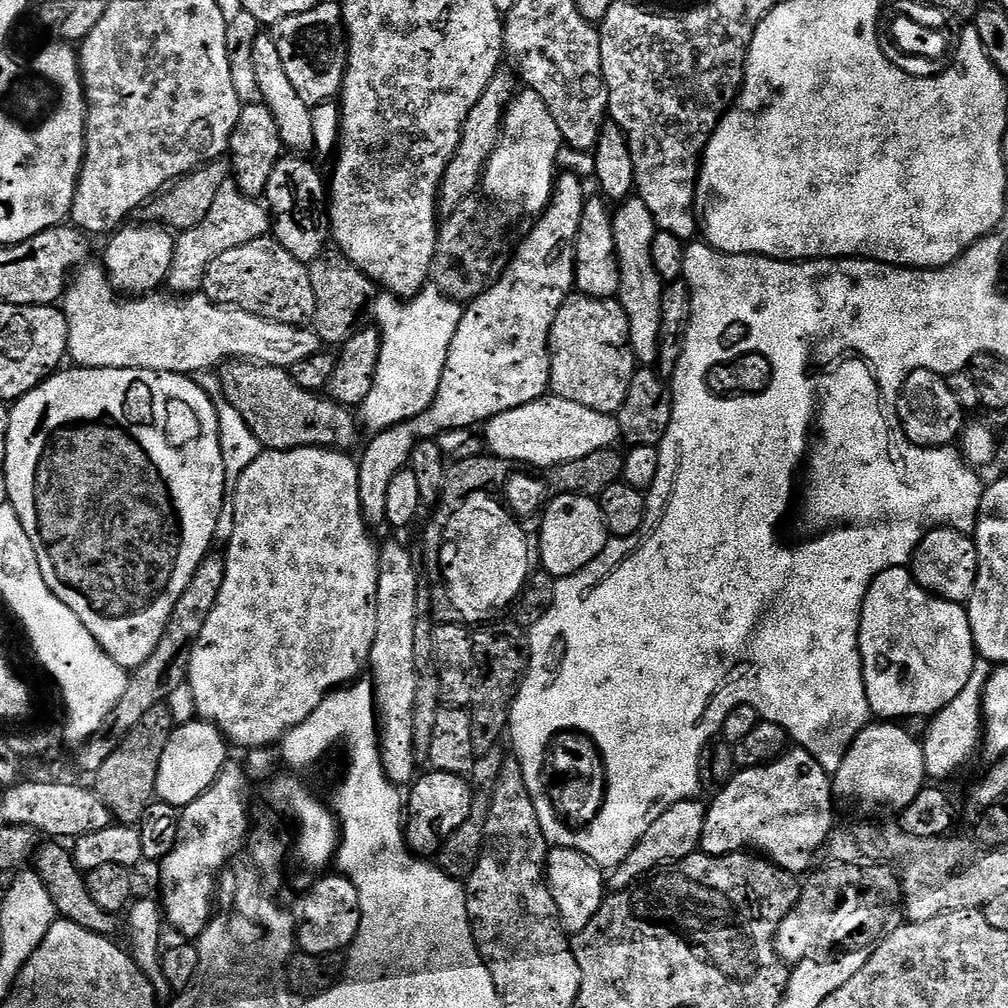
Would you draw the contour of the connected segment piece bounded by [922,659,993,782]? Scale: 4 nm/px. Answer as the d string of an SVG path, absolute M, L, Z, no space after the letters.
M977 659L974 670L970 674L970 682L954 698L954 702L946 705L941 712L931 717L929 730L922 739L924 765L927 779L932 782L944 780L952 776L975 752L982 748L984 734L984 687L992 677L993 665L987 660Z

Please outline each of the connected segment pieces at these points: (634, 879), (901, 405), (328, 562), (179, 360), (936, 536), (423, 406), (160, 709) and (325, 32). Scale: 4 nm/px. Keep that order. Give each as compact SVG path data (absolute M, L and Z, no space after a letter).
M700 798L683 800L665 807L661 812L664 812L661 816L660 813L653 815L649 829L646 830L646 834L642 834L634 850L626 854L626 858L617 868L611 869L606 884L612 892L625 892L657 868L674 864L677 860L685 860L687 856L697 855L708 813L705 801L700 801Z
M914 370L914 374L906 378L896 412L908 441L919 448L955 445L966 427L966 413L958 398L954 398L954 390L950 390L947 379L941 373L930 370Z
M295 448L285 452L261 451L250 466L239 473L236 489L231 489L230 499L234 504L234 517L237 526L234 536L226 547L224 565L226 578L222 582L222 594L202 626L202 634L190 649L188 658L187 685L196 703L196 715L205 724L213 724L224 735L224 739L243 750L268 748L283 741L284 736L294 726L306 722L318 706L328 697L328 693L343 688L355 681L360 672L369 667L370 650L374 646L376 629L376 599L378 598L378 566L381 549L372 541L370 525L364 520L362 502L358 498L358 463L352 460L347 451L335 448Z
M85 263L73 275L62 297L62 311L68 323L67 355L73 365L102 370L137 368L195 374L219 369L225 362L246 360L254 364L268 364L271 368L291 370L294 362L303 362L310 358L310 354L322 351L320 335L311 327L258 318L258 314L250 314L241 308L216 304L203 294L188 294L183 298L173 298L168 294L140 294L135 298L122 298L121 293L108 281L108 273L103 267L99 263L92 263Z
M935 528L916 547L910 561L913 580L921 584L932 596L967 605L974 594L974 582L978 578L978 550L976 541L967 532L953 528Z
M431 282L410 299L385 292L377 295L372 314L381 331L378 369L370 394L358 408L359 421L368 433L384 432L412 420L431 406L441 384L449 348L461 324L463 309L463 305L442 294Z
M167 703L154 706L154 710L149 710L142 722L134 726L122 746L118 746L118 750L95 772L94 790L102 798L102 802L106 802L106 806L119 823L139 825L146 810L157 799L158 768L168 739L172 737L173 727Z
M321 2L314 10L306 10L306 14L282 18L282 22L271 25L270 35L278 46L282 67L302 102L317 106L339 97L348 69L348 33L344 31L344 15L339 3Z

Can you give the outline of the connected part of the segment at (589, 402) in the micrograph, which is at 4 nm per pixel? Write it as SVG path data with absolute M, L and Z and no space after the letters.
M576 294L565 300L559 314L554 318L548 339L551 395L561 396L570 402L578 402L578 406L586 406L590 410L609 414L619 413L622 402L626 402L626 390L630 390L630 378L638 367L629 338L630 326L626 310L621 306L619 299L595 300L589 296Z

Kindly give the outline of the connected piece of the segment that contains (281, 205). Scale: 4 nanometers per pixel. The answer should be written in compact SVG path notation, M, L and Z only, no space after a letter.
M300 154L281 155L280 161L270 173L270 182L266 182L263 199L272 217L271 235L298 262L311 264L317 260L330 244L330 225L328 223L328 202L330 199L326 180L314 165Z

